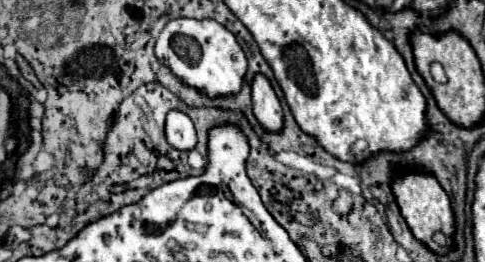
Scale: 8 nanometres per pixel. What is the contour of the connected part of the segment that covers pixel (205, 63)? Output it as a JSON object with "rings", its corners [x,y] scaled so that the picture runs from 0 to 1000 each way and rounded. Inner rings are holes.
{"rings":[[[353,73],[320,164],[320,210],[377,317],[410,340],[431,370],[489,355],[509,271],[509,225],[485,134],[443,73]]]}

